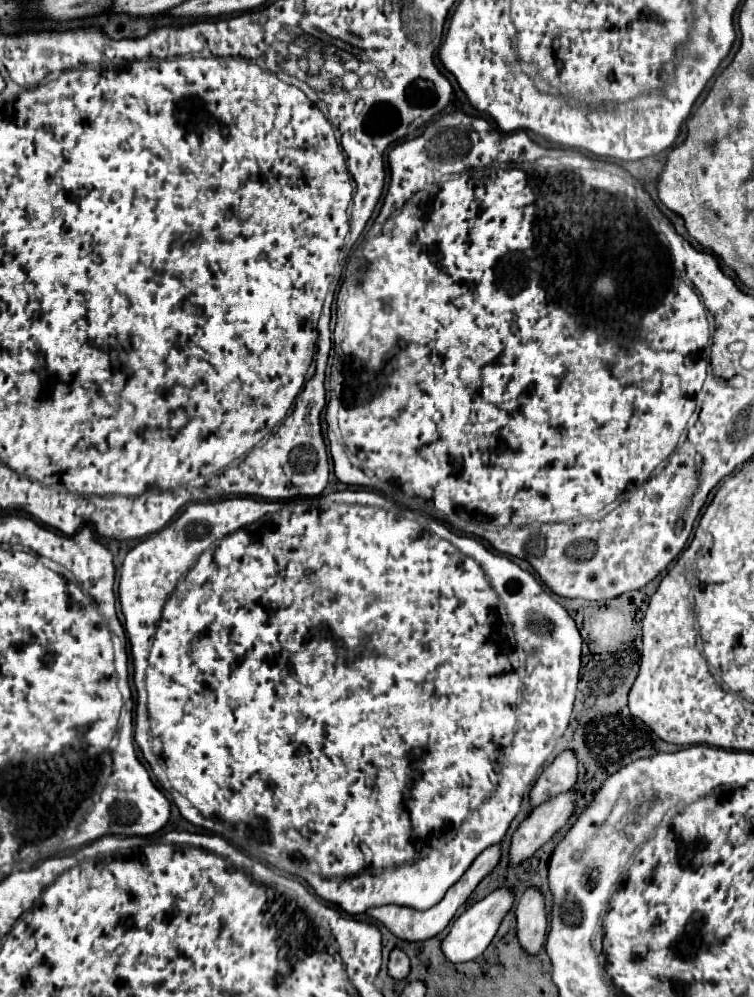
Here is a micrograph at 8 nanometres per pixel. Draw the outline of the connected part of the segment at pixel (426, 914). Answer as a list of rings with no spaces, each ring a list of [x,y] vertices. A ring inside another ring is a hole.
[[[489,846],[487,850],[483,850],[483,854],[479,854],[479,858],[475,858],[475,862],[471,864],[471,870],[467,870],[467,874],[463,874],[463,878],[459,878],[459,882],[455,882],[455,886],[451,886],[451,890],[447,890],[447,898],[443,898],[443,902],[439,902],[439,906],[433,906],[431,910],[419,912],[419,910],[407,910],[403,906],[379,906],[379,908],[367,910],[367,916],[381,922],[399,940],[405,940],[405,942],[429,940],[429,938],[437,936],[439,932],[443,932],[447,928],[447,924],[451,922],[451,918],[455,916],[459,906],[465,904],[467,896],[475,890],[475,886],[497,866],[499,858],[501,858],[501,848],[499,846]]]

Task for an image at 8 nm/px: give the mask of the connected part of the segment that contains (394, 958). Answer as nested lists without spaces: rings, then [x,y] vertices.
[[[395,948],[389,956],[389,976],[393,980],[405,980],[409,976],[409,958],[399,948]]]

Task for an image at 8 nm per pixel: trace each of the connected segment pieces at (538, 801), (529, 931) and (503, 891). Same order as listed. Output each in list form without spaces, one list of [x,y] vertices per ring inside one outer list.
[[[571,750],[561,752],[553,764],[549,764],[539,780],[535,782],[535,786],[529,792],[529,806],[537,808],[547,800],[553,800],[555,796],[569,792],[573,788],[573,784],[577,782],[577,762],[575,762],[575,754],[571,754]]]
[[[529,888],[523,894],[515,910],[515,916],[517,916],[517,938],[521,948],[531,956],[539,954],[547,934],[547,912],[543,894],[535,888]]]
[[[499,888],[499,890],[491,892],[487,898],[475,902],[461,916],[457,916],[457,920],[451,924],[449,934],[441,942],[445,960],[459,964],[459,962],[469,962],[469,960],[475,960],[477,956],[481,956],[483,950],[491,944],[503,916],[511,910],[511,906],[513,906],[513,892],[509,888]]]

